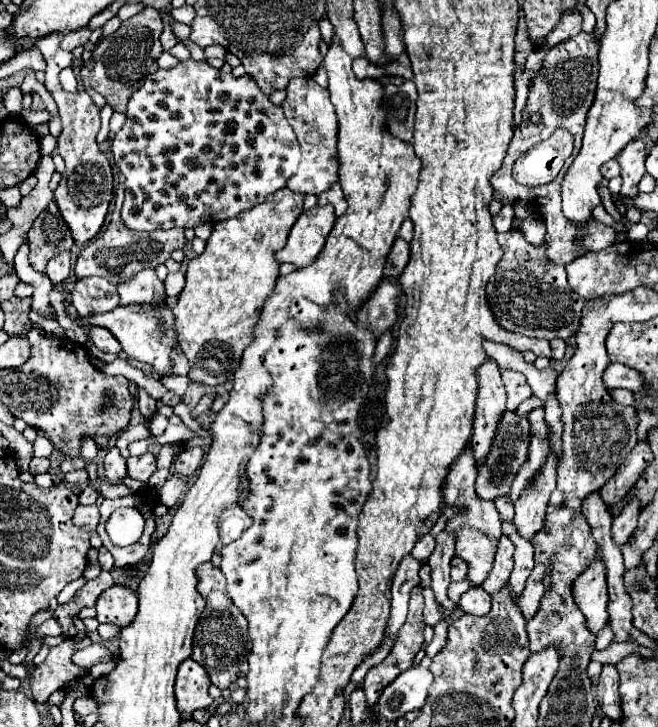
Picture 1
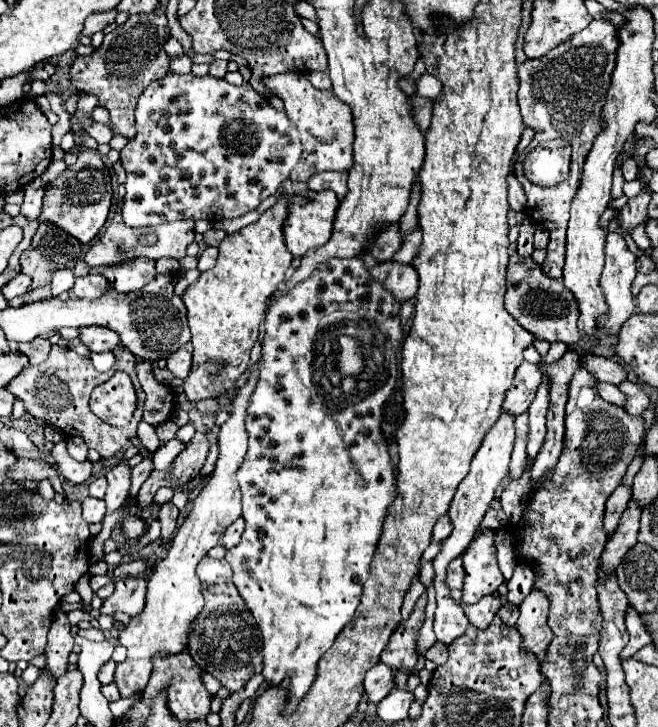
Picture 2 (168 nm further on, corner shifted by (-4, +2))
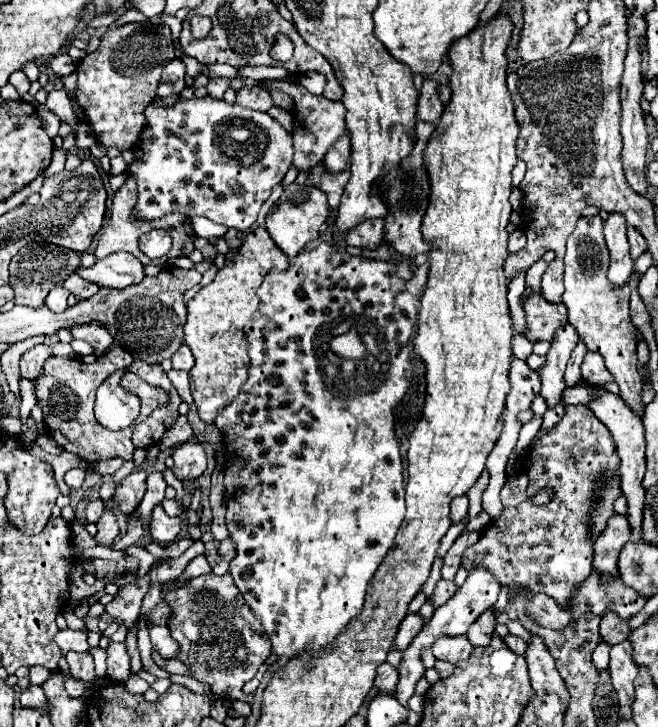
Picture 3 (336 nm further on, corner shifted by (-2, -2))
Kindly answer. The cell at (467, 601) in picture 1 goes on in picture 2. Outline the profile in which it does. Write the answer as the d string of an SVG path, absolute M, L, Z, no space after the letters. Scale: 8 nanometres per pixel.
M484 596L484 600L480 600L480 602L464 608L464 614L468 616L468 620L470 620L472 626L476 626L476 628L482 630L482 628L490 626L490 622L496 616L496 612L498 612L500 606L502 604L500 604L500 600L496 596Z

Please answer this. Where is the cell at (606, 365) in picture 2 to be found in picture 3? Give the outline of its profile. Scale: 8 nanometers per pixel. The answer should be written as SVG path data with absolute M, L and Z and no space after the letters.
M586 352L584 362L582 362L582 378L590 384L596 384L596 386L604 386L606 382L614 380L610 376L610 372L606 370L604 360L598 352Z

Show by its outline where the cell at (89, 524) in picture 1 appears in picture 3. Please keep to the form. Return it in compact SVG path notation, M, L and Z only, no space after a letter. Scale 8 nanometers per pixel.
M92 500L86 508L86 524L98 522L98 518L102 516L102 510L104 510L104 502L102 500Z

